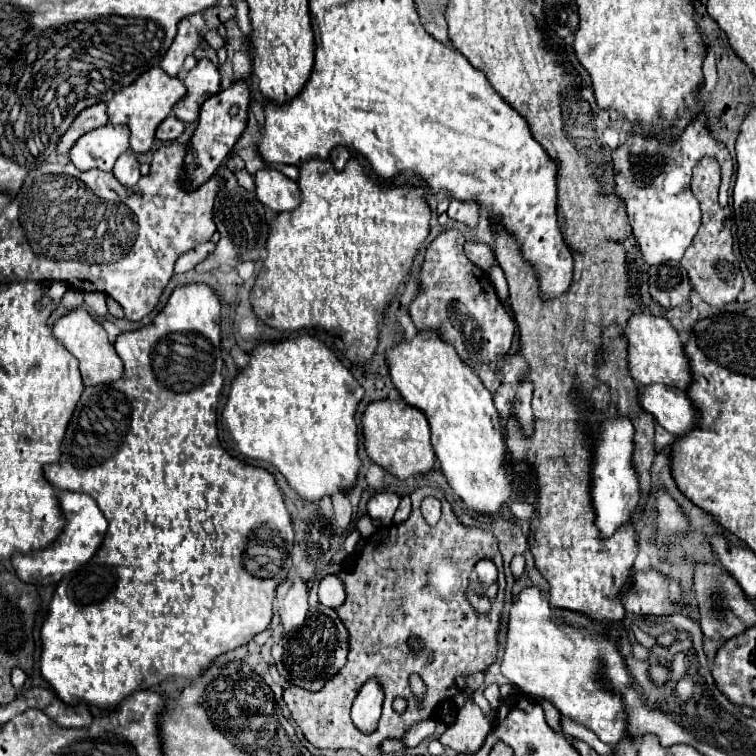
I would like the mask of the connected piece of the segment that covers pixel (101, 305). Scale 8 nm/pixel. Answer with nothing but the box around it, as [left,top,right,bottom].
[85,293,107,315]

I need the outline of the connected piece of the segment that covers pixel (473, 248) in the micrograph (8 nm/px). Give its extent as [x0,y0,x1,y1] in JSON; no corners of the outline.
[465,241,495,269]

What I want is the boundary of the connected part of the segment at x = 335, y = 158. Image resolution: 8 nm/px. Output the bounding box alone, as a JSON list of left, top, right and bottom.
[331,147,351,171]

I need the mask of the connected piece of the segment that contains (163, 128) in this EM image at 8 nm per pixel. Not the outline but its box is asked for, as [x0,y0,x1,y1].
[157,113,185,141]

